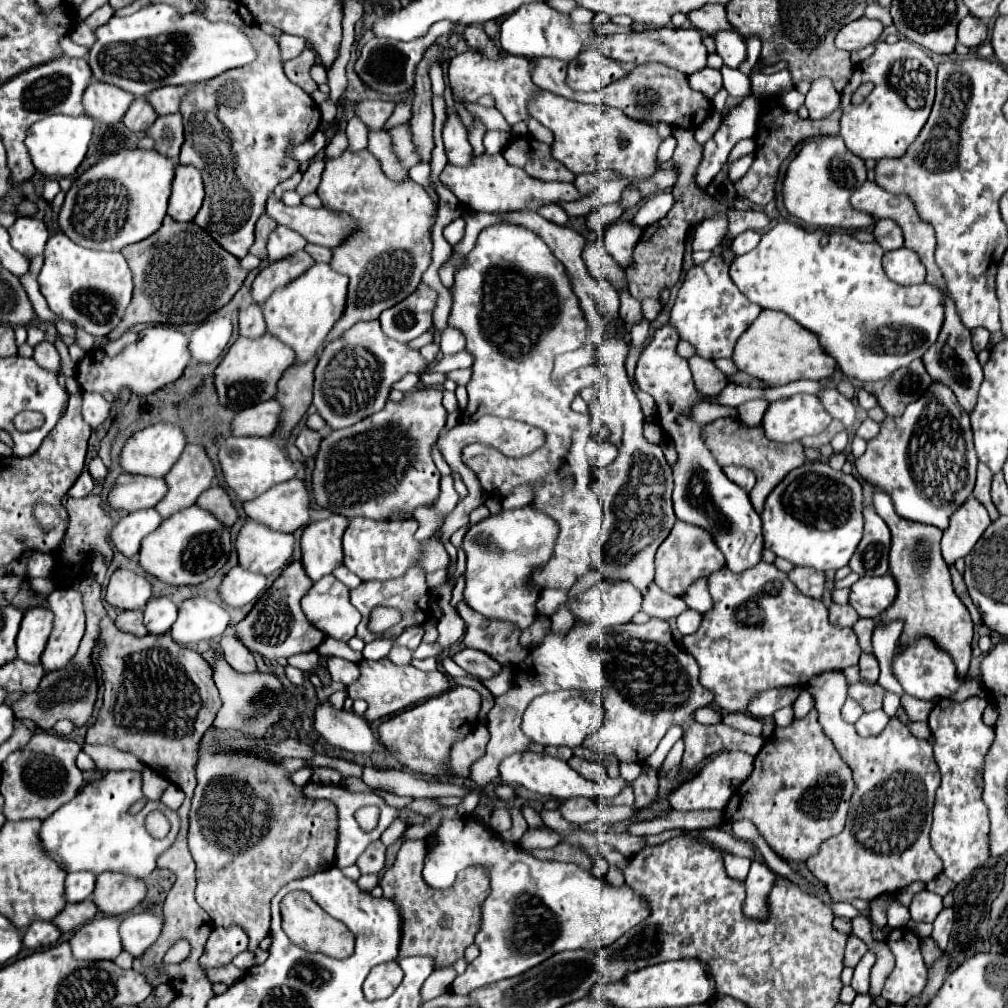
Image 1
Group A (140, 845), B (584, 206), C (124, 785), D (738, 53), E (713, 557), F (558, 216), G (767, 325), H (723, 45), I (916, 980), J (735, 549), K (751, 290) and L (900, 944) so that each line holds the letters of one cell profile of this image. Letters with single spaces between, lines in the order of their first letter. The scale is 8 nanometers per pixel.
A C
B
D H
E
F
G
I L
J
K

